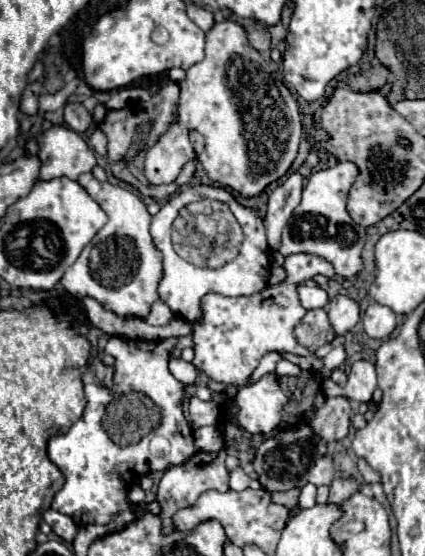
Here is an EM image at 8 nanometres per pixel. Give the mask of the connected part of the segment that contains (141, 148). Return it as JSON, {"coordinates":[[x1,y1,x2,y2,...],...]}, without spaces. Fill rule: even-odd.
{"coordinates":[[169,83,167,87,163,87,157,95,153,95,149,101,139,101,139,103,133,103,133,105,127,105,123,109,117,109,117,111,109,111,105,115,105,121,99,125,103,129,103,133,107,135,109,139,109,167,111,167,111,173,119,179,119,181,125,181,129,185,133,185,135,189,141,191,141,195,145,197,153,197,157,201,163,201,163,199,169,199,181,185,189,183,189,179,193,177,195,173,195,165,197,161,189,161,185,167,183,167,183,173,181,177,177,177,171,185,165,185,165,187,157,187,157,185,151,185,147,181,141,181,141,177,133,171,133,169,143,169,143,157,147,153,147,149,159,139,159,135,163,135,163,131,169,127,169,123,173,121,173,111,175,111,175,105,177,105,177,99,179,99,179,85,177,83]]}

